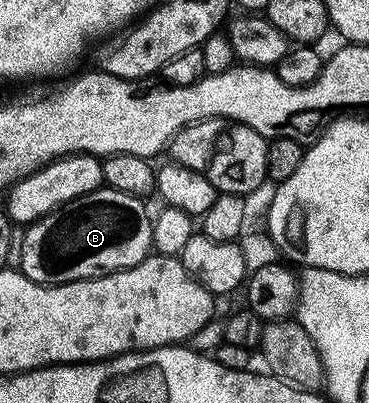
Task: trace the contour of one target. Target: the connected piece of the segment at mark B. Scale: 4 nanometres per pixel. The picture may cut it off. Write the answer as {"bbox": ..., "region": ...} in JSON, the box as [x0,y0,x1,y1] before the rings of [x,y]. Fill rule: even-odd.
{"bbox":[20,187,152,285],"region":[[[103,187],[53,209],[26,229],[20,272],[41,285],[63,285],[69,281],[107,277],[109,273],[136,267],[152,253],[152,213],[151,210],[146,210],[146,204],[143,198]]]}

